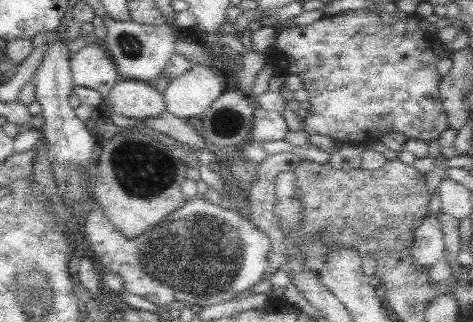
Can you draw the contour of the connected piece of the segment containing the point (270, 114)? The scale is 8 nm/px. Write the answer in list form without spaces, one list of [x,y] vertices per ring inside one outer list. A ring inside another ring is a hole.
[[[255,107],[252,142],[260,145],[262,141],[284,140],[288,132],[286,121],[278,110]]]

